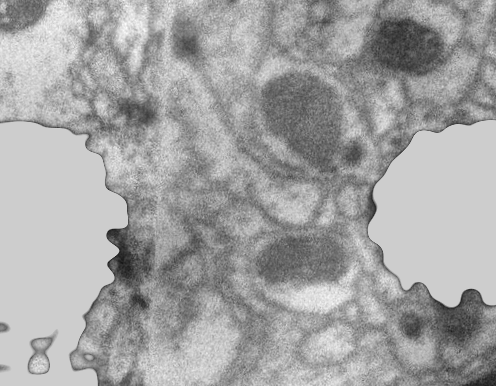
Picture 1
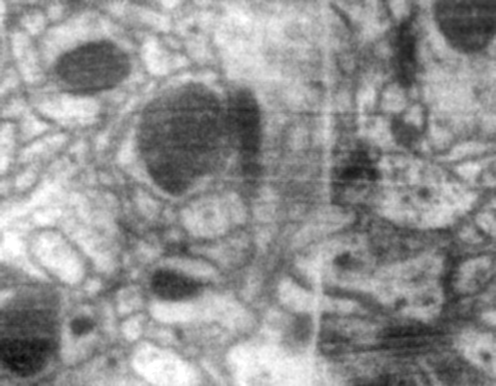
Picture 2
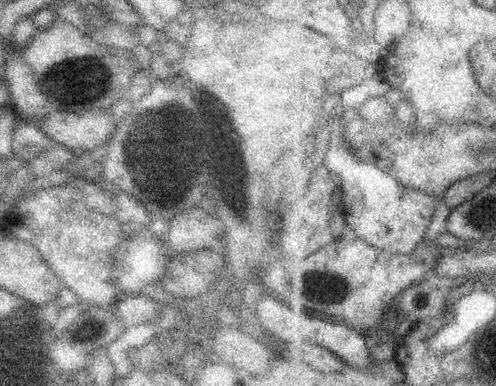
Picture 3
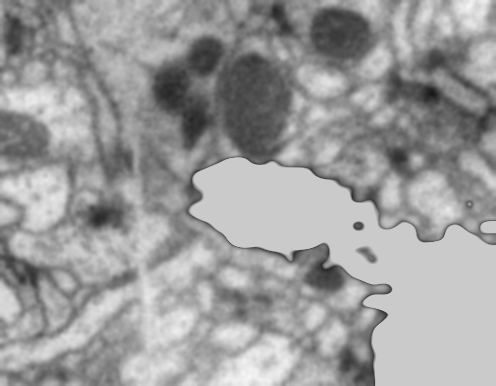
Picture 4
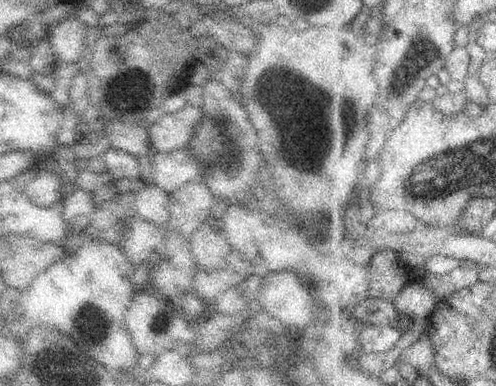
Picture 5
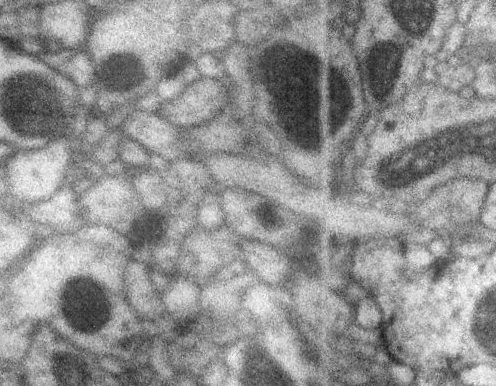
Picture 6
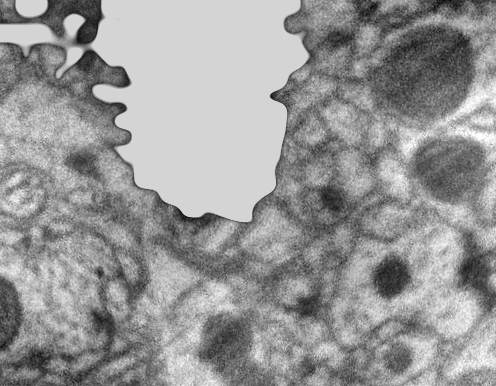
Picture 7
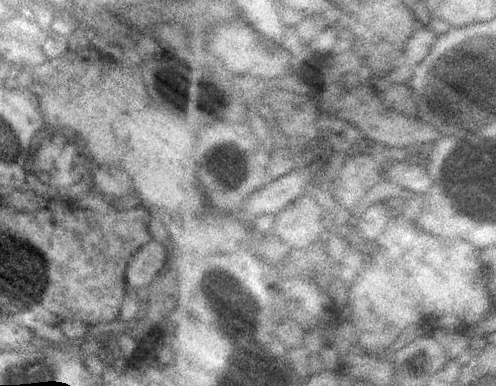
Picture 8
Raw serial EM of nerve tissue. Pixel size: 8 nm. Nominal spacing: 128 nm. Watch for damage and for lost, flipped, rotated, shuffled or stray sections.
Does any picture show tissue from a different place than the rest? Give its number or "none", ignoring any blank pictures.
none

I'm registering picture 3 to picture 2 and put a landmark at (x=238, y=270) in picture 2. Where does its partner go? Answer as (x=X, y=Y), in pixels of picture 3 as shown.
(x=213, y=288)

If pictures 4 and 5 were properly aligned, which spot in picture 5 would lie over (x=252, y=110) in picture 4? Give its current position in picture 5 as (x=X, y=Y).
(x=215, y=157)

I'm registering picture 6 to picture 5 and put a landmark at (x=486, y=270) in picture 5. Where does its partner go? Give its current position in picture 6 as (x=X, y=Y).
(x=475, y=248)

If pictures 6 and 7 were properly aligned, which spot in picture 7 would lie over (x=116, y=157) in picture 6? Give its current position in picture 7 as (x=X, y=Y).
(x=352, y=127)

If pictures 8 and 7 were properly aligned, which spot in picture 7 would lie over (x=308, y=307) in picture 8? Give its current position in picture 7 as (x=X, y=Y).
(x=285, y=315)

